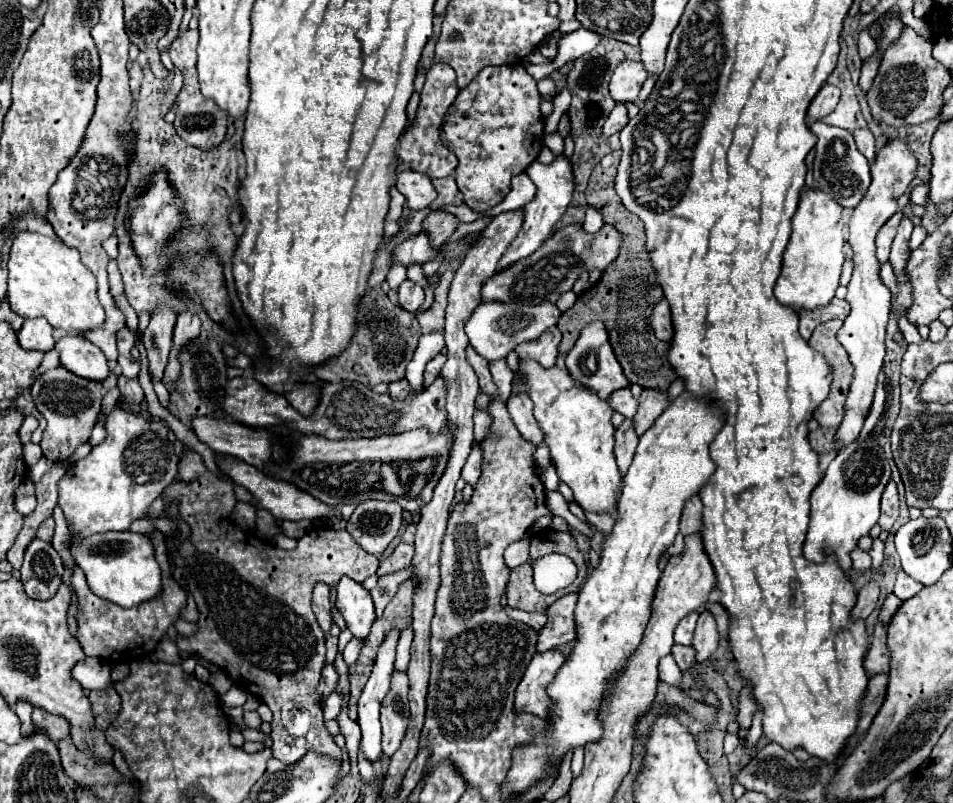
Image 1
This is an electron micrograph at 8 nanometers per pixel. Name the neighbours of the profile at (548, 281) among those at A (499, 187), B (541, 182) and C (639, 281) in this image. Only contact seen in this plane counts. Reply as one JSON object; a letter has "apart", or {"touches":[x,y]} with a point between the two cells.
{"A":"apart","B":{"touches":[525,256]},"C":{"touches":[619,246]}}

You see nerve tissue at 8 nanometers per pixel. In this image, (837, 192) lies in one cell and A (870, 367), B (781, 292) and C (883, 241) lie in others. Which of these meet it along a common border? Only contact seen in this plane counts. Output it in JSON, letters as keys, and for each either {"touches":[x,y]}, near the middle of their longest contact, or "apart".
{"A":{"touches":[867,188]},"B":{"touches":[830,195]},"C":"apart"}

